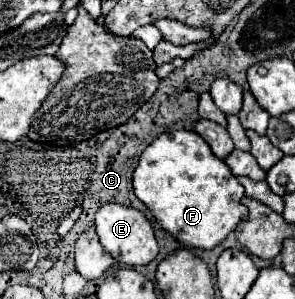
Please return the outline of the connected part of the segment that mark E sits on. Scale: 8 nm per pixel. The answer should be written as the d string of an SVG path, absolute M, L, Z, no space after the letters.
M104 204L96 212L96 234L100 238L102 248L120 264L126 264L130 268L144 266L152 262L158 256L158 244L154 238L154 230L150 220L138 212L136 208L128 208L122 204Z

